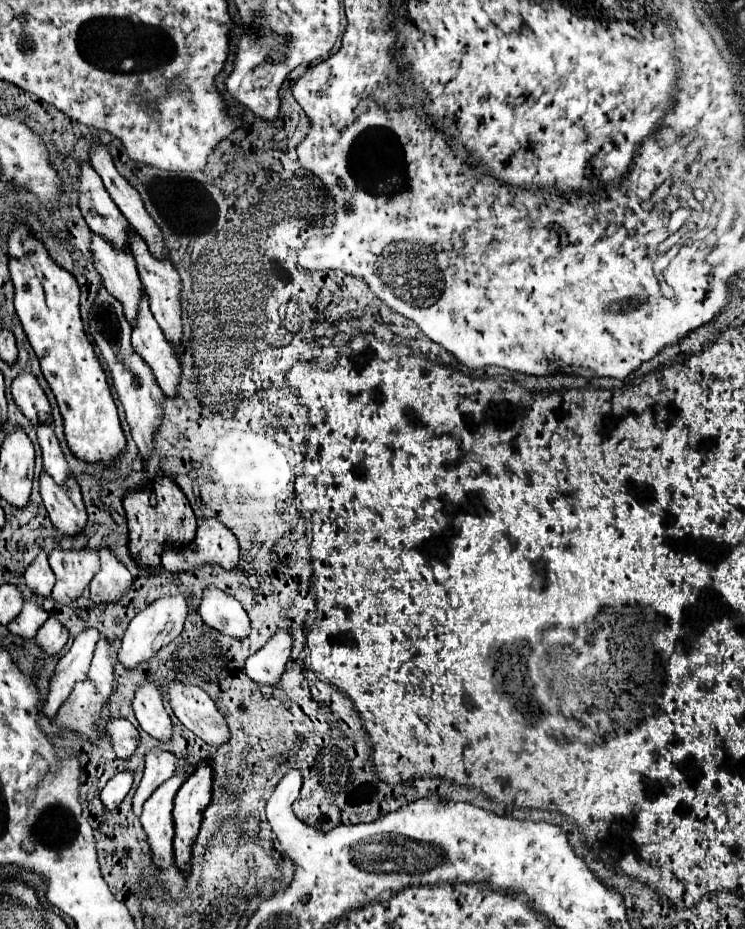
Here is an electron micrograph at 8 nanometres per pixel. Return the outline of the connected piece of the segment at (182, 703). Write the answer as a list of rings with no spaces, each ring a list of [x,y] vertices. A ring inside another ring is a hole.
[[[170,682],[168,694],[176,718],[204,742],[220,746],[230,740],[224,716],[202,688],[184,682]]]

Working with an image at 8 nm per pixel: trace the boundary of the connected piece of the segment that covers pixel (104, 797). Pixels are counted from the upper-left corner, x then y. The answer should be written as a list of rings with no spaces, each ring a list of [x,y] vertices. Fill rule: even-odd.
[[[118,772],[116,776],[112,776],[108,780],[108,784],[102,788],[100,792],[100,802],[106,810],[114,810],[120,806],[120,802],[124,800],[124,796],[130,792],[132,788],[132,772]]]

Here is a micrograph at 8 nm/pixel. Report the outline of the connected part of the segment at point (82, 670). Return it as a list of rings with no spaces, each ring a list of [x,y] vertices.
[[[86,630],[82,632],[72,648],[58,660],[54,674],[50,676],[50,690],[48,690],[48,698],[42,706],[42,714],[48,718],[54,718],[58,708],[66,702],[66,698],[70,696],[72,688],[76,682],[82,682],[86,678],[86,670],[88,664],[92,660],[94,654],[94,646],[98,642],[100,634],[98,630]]]

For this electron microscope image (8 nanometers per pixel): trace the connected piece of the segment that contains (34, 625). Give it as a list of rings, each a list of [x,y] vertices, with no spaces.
[[[26,602],[22,612],[6,626],[12,634],[16,636],[22,636],[22,638],[34,638],[36,632],[42,628],[42,624],[48,620],[48,612],[34,604],[34,602]]]

